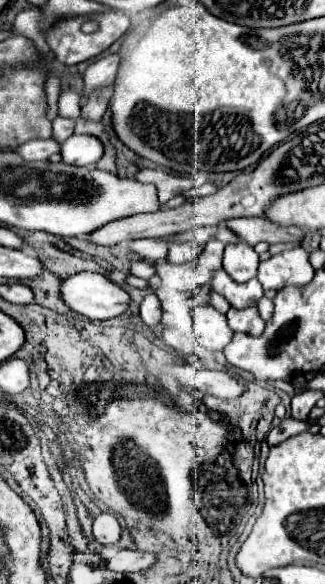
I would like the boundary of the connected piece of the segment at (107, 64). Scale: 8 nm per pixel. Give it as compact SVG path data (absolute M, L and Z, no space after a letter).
M117 53L105 55L105 57L101 57L99 61L95 61L95 63L91 63L87 67L87 71L85 71L85 95L83 95L83 103L85 103L85 99L89 97L89 93L95 87L111 85L115 81L117 67L119 67L119 55Z

